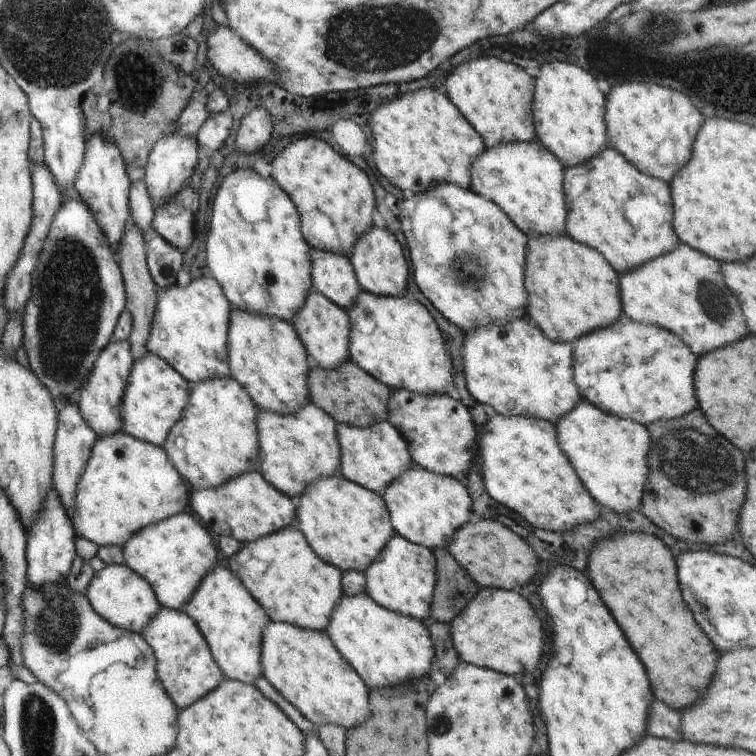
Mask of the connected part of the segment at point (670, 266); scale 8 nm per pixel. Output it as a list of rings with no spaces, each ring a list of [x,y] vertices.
[[[681,242],[668,254],[662,254],[624,274],[618,273],[618,286],[624,315],[634,322],[654,324],[669,330],[685,342],[689,350],[698,357],[716,348],[734,344],[750,334],[736,294],[732,294],[732,290],[724,284],[720,263]]]

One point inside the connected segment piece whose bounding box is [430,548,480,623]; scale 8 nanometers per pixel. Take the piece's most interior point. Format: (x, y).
(454, 589)

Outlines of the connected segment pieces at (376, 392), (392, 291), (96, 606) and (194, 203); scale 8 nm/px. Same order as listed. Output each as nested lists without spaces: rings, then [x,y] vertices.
[[[352,360],[332,369],[322,368],[311,362],[306,382],[308,382],[309,400],[329,414],[336,423],[364,428],[388,419],[389,410],[386,404],[390,398],[389,387],[374,379]]]
[[[370,226],[360,238],[356,240],[349,257],[354,268],[354,274],[358,284],[366,292],[380,294],[380,296],[403,296],[408,288],[409,264],[407,264],[401,245],[394,234],[386,228]]]
[[[106,564],[103,569],[95,571],[85,592],[92,609],[101,618],[127,632],[142,633],[161,606],[150,584],[122,564]]]
[[[182,188],[164,204],[154,205],[152,228],[180,252],[190,248],[194,234],[194,215],[198,210],[198,193]]]

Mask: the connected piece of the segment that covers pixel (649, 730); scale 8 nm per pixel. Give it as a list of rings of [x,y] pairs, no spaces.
[[[652,698],[648,706],[645,734],[660,739],[680,740],[682,738],[680,712],[676,712],[658,698]]]

